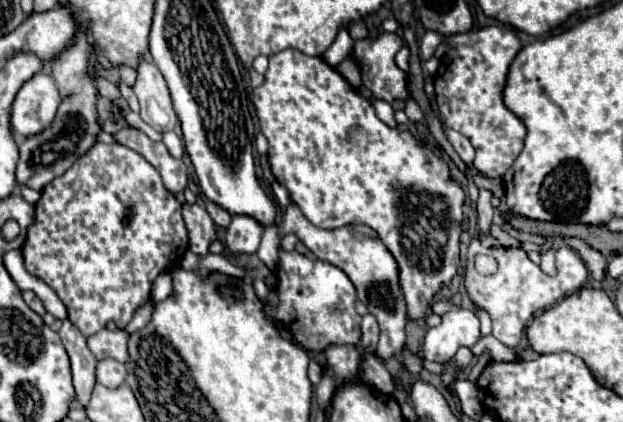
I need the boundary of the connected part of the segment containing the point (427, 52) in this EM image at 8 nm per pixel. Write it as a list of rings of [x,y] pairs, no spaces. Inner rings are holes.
[[[427,31],[421,41],[421,61],[427,61],[435,53],[437,45],[443,43],[443,39],[445,39],[445,35],[441,35],[437,31]]]

